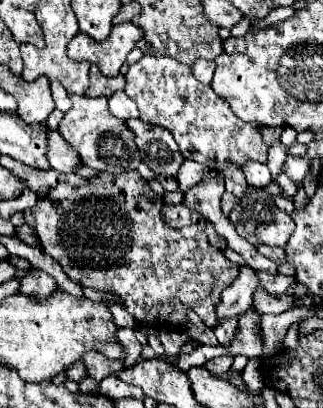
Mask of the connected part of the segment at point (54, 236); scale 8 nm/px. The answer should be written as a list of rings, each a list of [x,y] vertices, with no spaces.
[[[100,171],[80,187],[68,183],[56,185],[46,199],[38,201],[32,209],[26,209],[24,215],[26,223],[36,231],[40,247],[62,265],[72,281],[100,293],[118,295],[122,307],[138,321],[136,325],[148,333],[170,329],[184,331],[190,311],[196,311],[204,325],[214,329],[218,323],[216,307],[220,303],[220,293],[238,277],[238,265],[228,261],[220,249],[212,247],[198,225],[182,229],[168,227],[160,217],[162,205],[162,197],[146,185],[146,179],[142,179],[138,171],[124,171],[120,175]]]

